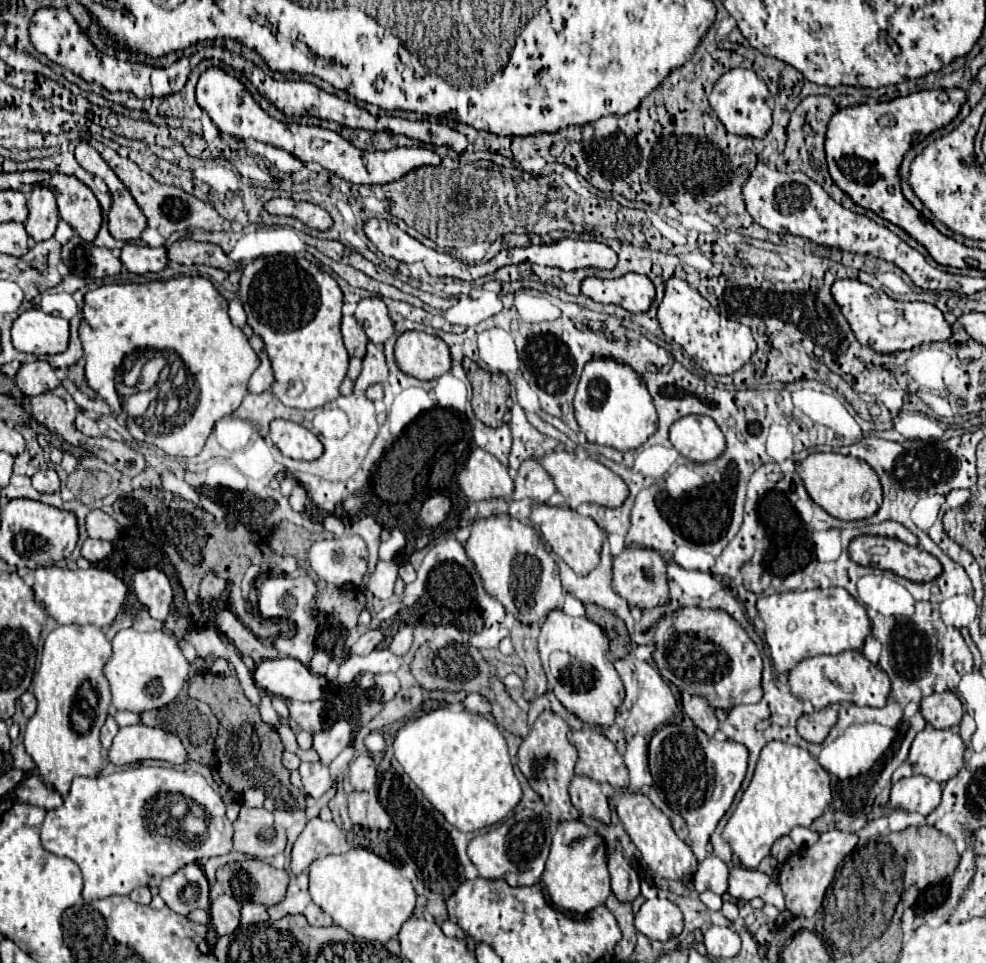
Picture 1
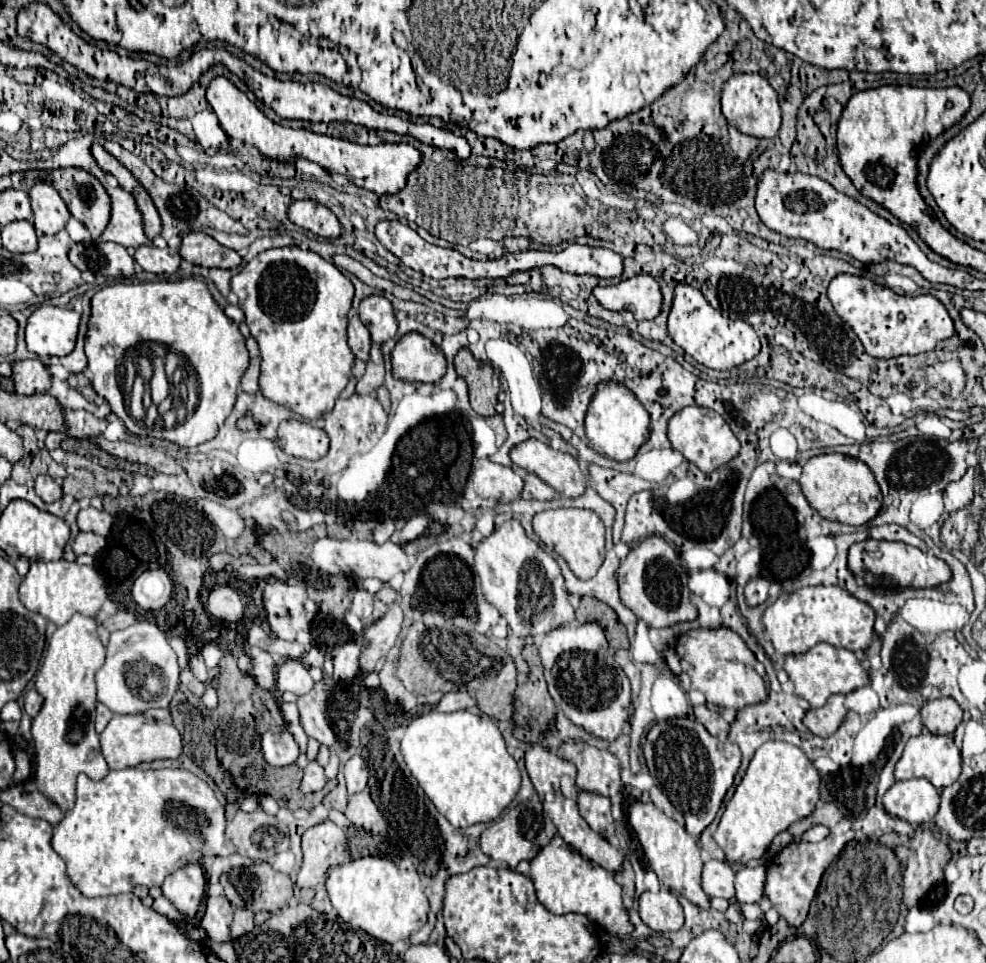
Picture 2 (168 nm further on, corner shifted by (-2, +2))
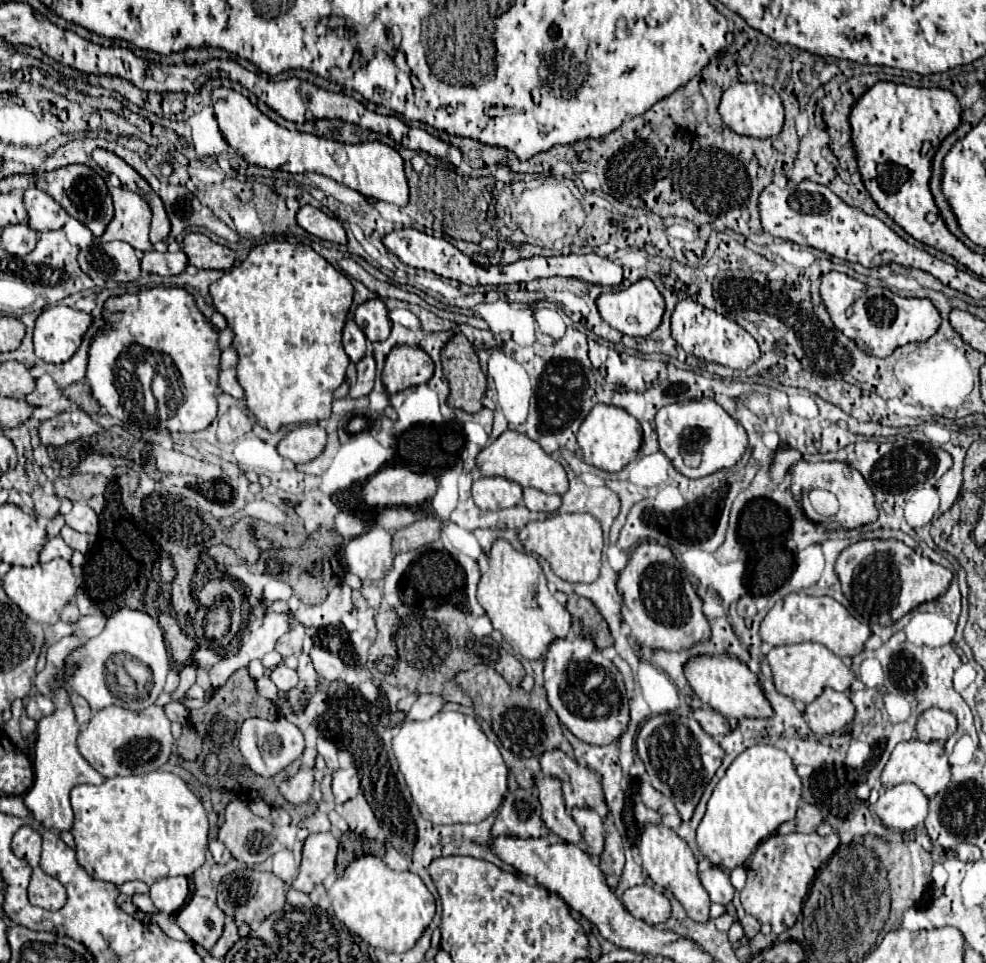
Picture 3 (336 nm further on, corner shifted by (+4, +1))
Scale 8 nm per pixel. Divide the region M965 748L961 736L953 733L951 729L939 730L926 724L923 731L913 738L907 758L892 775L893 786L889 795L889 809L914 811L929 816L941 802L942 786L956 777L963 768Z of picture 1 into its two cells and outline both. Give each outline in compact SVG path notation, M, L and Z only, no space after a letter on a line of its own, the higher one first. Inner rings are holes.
M926 724L923 731L920 731L911 742L907 758L892 775L892 783L895 784L900 779L912 777L912 775L924 775L932 781L944 785L945 782L956 777L959 770L963 768L966 745L960 735L953 733L951 729L935 729L932 725Z
M924 775L900 779L891 787L888 807L929 816L941 802L942 786Z

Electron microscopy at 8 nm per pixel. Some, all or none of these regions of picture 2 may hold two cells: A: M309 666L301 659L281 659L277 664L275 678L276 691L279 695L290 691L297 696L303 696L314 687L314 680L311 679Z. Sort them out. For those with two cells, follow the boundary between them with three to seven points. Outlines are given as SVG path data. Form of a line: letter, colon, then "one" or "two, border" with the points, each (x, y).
A: one

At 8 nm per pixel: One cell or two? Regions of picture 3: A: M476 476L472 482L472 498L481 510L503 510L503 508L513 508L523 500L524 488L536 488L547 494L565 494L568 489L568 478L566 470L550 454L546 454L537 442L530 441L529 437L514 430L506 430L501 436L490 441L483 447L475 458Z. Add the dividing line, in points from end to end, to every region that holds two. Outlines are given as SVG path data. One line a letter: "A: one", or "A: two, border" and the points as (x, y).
A: two, border (476, 476), (498, 475), (506, 477), (523, 488)

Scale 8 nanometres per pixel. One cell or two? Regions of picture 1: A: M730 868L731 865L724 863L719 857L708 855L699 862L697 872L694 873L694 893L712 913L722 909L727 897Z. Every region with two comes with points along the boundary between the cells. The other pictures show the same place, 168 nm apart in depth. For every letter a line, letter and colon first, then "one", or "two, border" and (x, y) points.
A: two, border (696, 895), (708, 889), (724, 897)

